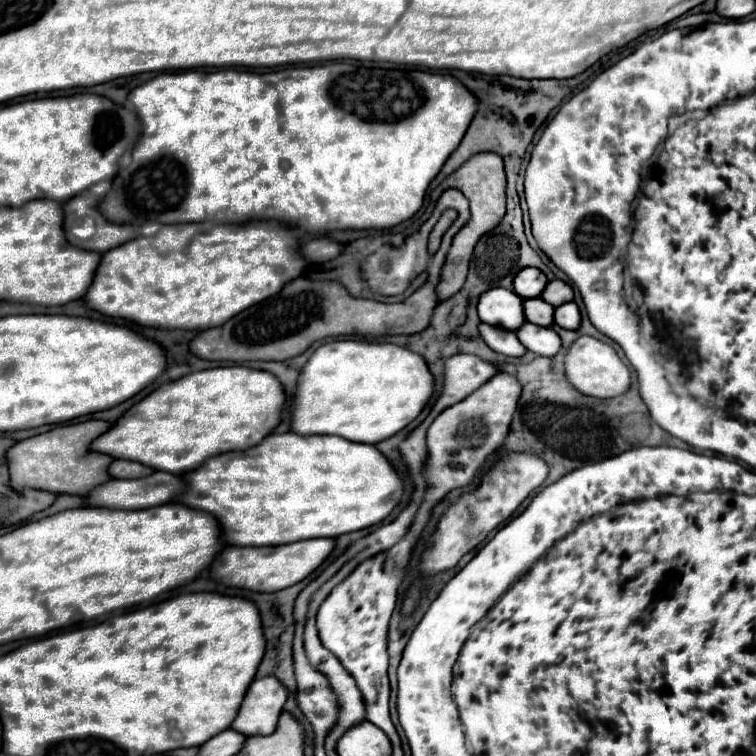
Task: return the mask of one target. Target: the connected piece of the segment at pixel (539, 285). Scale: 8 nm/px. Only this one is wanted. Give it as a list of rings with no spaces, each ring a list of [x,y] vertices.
[[[526,267],[524,271],[520,271],[514,279],[514,291],[516,295],[520,295],[522,299],[530,299],[530,297],[540,297],[544,287],[546,287],[548,279],[542,271],[538,271],[536,267]]]

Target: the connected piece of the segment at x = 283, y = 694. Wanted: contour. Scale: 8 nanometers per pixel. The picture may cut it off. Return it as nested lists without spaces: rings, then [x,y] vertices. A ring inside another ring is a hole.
[[[274,675],[256,679],[240,707],[232,729],[250,735],[270,735],[276,729],[276,719],[280,717],[284,703],[288,699],[288,689]]]

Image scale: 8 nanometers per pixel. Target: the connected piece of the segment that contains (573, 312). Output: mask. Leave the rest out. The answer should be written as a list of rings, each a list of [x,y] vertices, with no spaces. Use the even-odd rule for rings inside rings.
[[[574,301],[564,303],[556,307],[554,311],[554,323],[558,323],[564,329],[578,329],[580,327],[580,311]]]

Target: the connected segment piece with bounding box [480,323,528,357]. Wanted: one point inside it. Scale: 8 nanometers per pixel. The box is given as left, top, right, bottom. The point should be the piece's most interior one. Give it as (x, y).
(502, 341)

